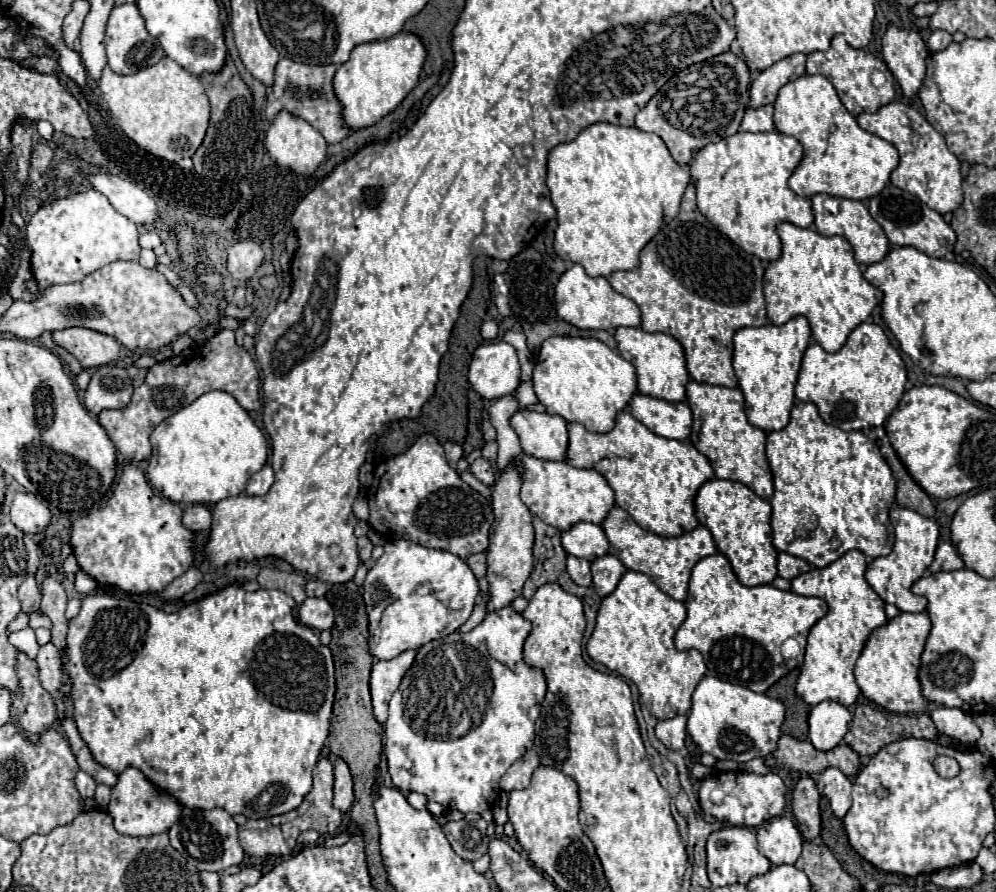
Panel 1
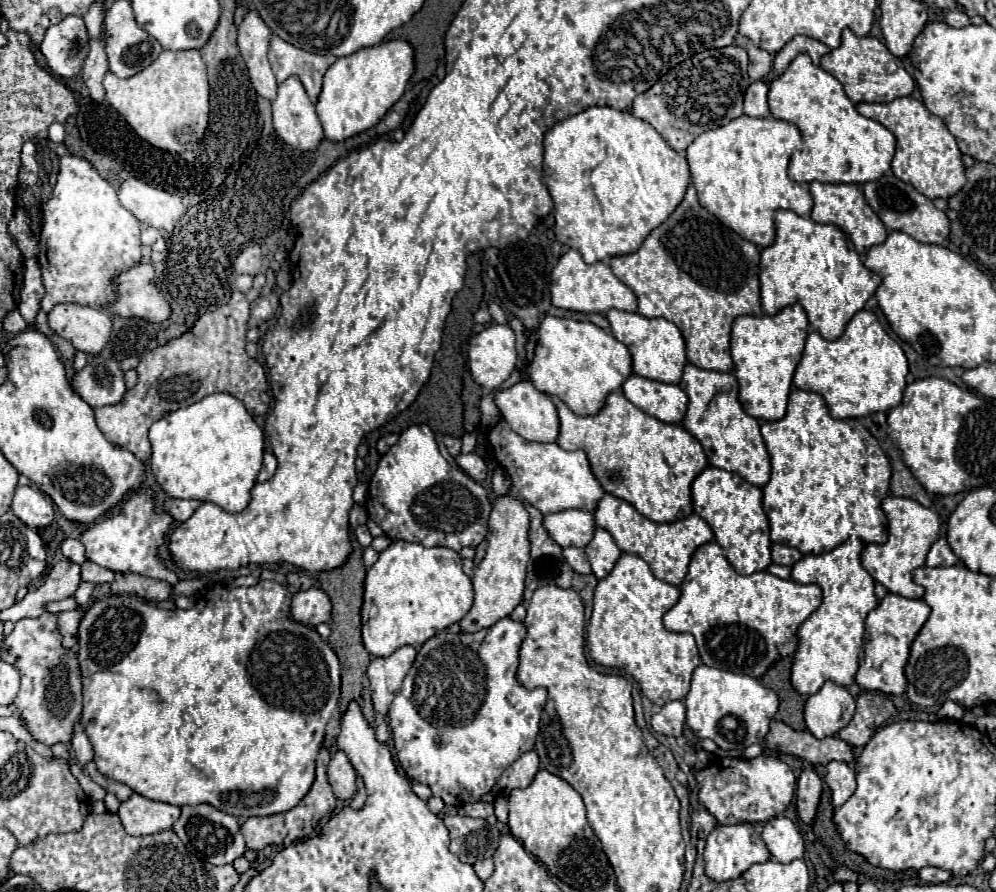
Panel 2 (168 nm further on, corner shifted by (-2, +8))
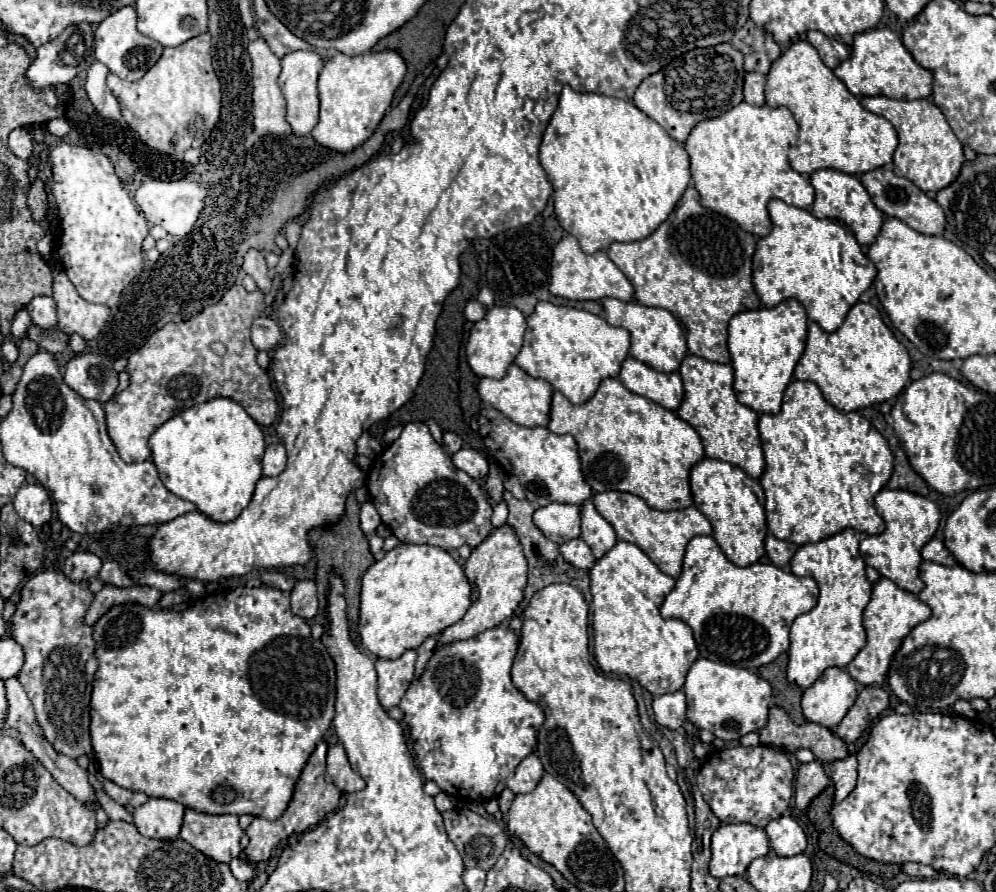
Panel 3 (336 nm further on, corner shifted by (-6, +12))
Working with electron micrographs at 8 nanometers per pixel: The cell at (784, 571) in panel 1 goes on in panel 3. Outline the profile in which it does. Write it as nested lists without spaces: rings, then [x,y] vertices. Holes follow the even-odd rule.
[[[772,534],[766,536],[766,554],[770,558],[770,562],[778,568],[786,568],[790,558],[794,556],[794,552],[798,550],[798,546],[794,542],[786,542],[786,540],[778,540]]]

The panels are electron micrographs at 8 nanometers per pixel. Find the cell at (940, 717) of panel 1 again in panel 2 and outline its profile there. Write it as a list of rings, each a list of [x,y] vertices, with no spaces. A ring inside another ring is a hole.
[[[948,700],[942,704],[942,708],[938,710],[938,718],[940,720],[950,720],[950,722],[962,722],[964,718],[964,708],[958,706],[956,702]]]

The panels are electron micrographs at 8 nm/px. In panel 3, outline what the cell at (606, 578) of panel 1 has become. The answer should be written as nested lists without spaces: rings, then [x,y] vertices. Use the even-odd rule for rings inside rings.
[[[592,500],[582,502],[580,518],[580,538],[590,546],[596,558],[602,558],[618,542],[614,528],[596,512]]]

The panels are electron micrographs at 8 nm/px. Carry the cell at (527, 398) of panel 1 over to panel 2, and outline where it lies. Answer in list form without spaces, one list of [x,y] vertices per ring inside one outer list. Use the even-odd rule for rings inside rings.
[[[612,392],[606,400],[606,406],[596,416],[576,416],[559,399],[554,404],[560,417],[558,444],[564,450],[584,450],[594,476],[608,494],[626,500],[652,522],[676,522],[692,514],[692,482],[700,472],[706,470],[708,458],[700,442],[696,442],[696,438],[692,438],[692,434],[688,434],[682,426],[658,422],[656,418],[636,408],[622,392]]]

